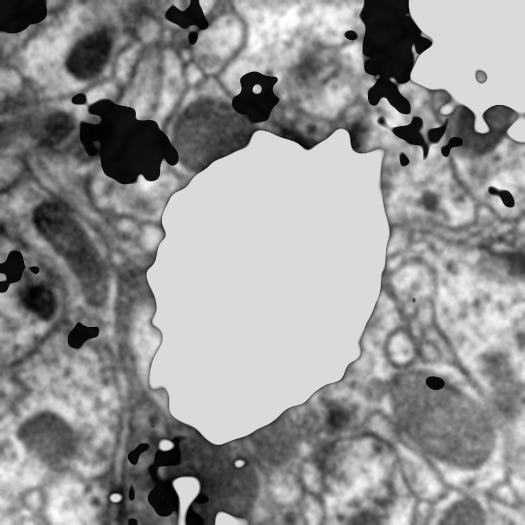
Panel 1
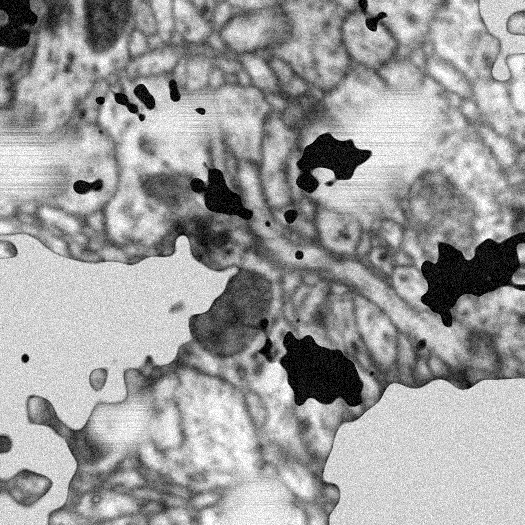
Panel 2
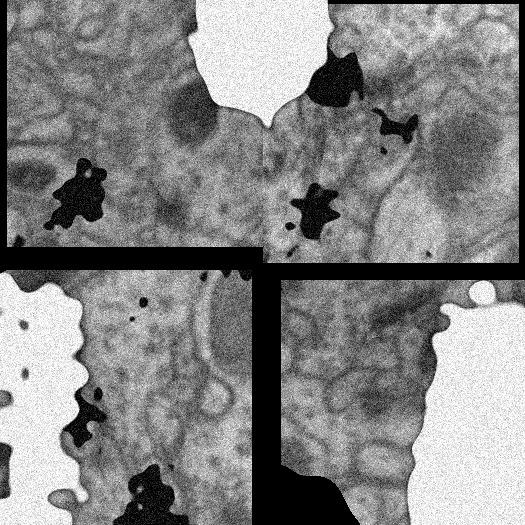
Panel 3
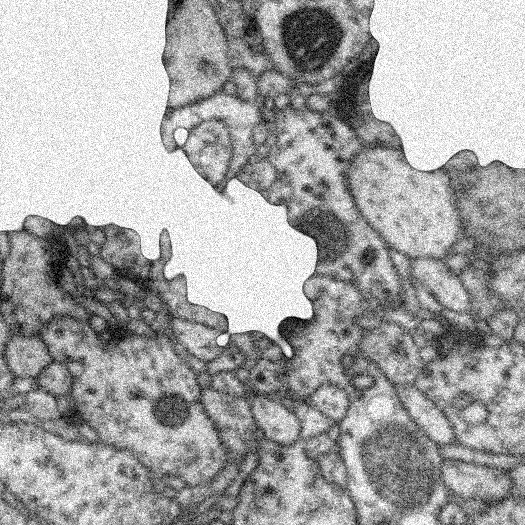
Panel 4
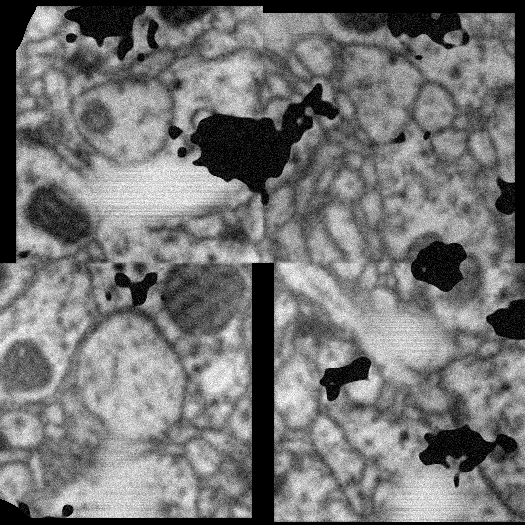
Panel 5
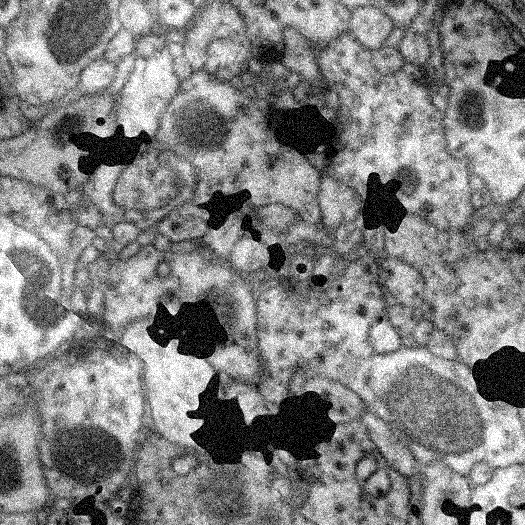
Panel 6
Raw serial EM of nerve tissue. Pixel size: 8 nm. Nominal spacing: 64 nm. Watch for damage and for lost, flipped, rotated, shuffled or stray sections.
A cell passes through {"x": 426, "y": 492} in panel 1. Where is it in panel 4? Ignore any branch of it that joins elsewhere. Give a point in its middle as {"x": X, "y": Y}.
{"x": 437, "y": 428}

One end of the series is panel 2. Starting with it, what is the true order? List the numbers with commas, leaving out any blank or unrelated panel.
2, 5, 4, 6, 3, 1

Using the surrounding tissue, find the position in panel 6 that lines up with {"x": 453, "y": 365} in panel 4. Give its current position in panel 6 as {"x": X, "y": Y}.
{"x": 330, "y": 454}

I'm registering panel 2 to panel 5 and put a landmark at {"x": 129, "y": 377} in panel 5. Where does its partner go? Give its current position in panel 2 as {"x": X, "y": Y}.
{"x": 190, "y": 423}

